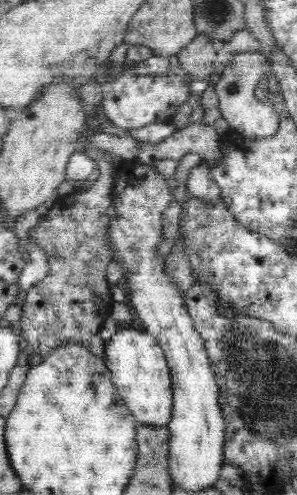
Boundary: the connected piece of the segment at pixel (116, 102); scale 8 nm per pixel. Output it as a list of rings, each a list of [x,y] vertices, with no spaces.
[[[124,72],[109,82],[100,84],[101,109],[103,115],[120,130],[127,131],[138,127],[144,127],[149,123],[168,121],[174,117],[178,107],[190,97],[188,85],[180,81],[174,73],[164,75],[138,75]]]

